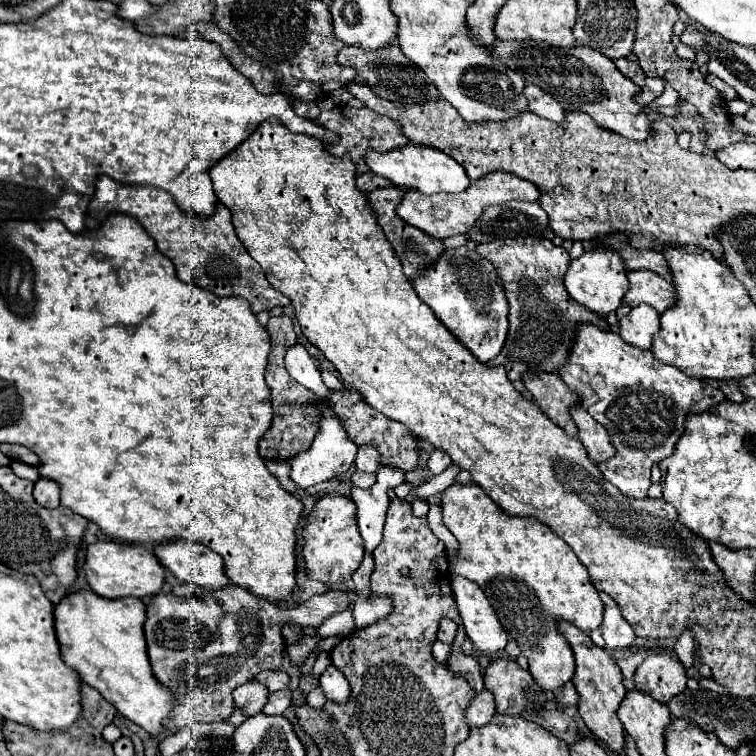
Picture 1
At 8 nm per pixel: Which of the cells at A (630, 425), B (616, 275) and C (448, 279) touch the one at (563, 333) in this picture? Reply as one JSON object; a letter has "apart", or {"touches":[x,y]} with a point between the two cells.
{"A":{"touches":[575,340]},"B":{"touches":[573,298]},"C":{"touches":[505,298]}}

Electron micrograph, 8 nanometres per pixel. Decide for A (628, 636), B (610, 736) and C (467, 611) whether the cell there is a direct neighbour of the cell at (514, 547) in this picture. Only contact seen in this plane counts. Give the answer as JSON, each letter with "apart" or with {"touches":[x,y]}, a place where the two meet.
{"A":{"touches":[603,609]},"B":{"touches":[569,642]},"C":{"touches":[487,600]}}

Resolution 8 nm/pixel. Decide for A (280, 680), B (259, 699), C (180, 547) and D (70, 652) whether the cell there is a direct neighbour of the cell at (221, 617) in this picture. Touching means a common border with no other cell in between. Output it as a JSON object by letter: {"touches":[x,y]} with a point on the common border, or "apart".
{"A":{"touches":[264,670]},"B":{"touches":[238,686]},"C":{"touches":[216,590]},"D":{"touches":[153,671]}}

